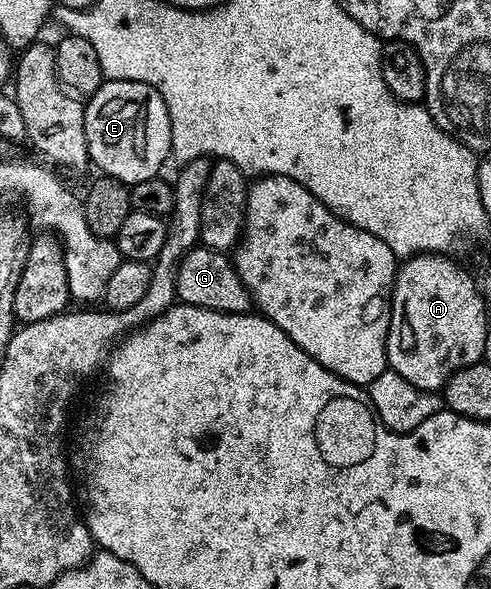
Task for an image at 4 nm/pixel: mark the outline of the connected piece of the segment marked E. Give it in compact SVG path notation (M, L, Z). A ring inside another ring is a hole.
M105 80L94 96L88 97L85 104L85 133L87 134L87 150L92 167L99 169L104 175L121 180L126 186L139 182L147 182L158 175L157 172L170 159L171 118L159 90L147 86L143 82L130 80Z

